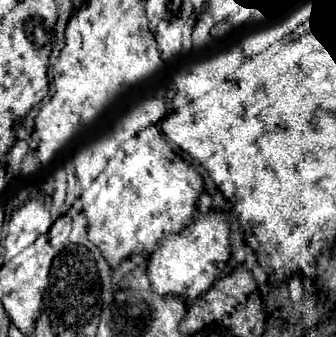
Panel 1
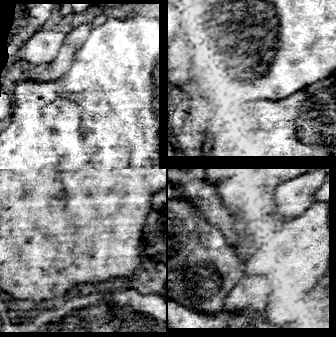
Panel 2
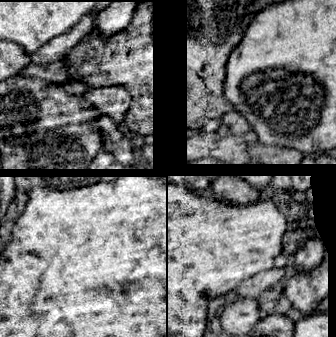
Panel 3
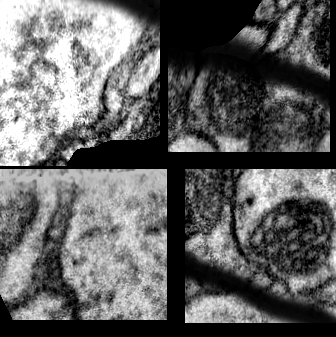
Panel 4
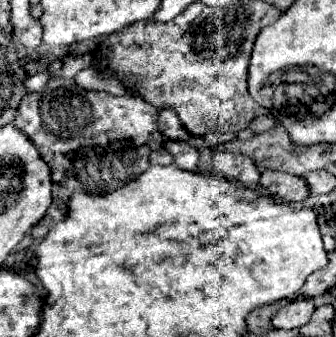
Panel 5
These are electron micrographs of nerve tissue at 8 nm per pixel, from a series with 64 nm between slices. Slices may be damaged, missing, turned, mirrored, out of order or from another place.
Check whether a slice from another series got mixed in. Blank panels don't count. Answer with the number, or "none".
1

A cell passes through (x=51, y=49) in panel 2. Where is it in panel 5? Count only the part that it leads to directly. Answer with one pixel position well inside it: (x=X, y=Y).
(x=293, y=315)

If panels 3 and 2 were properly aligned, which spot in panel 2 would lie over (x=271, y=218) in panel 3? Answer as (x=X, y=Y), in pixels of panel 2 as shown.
(x=148, y=31)

